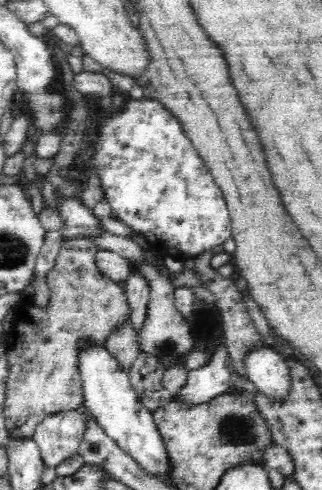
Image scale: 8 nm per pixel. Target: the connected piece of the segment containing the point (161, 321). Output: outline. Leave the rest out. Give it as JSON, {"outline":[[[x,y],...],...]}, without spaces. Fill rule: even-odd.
{"outline":[[[143,264],[142,268],[137,269],[148,281],[150,287],[147,316],[137,336],[140,350],[147,354],[153,354],[164,365],[164,368],[180,366],[180,356],[193,350],[193,336],[190,333],[190,325],[184,320],[182,313],[176,309],[174,299],[176,288],[170,279],[161,276],[152,264]]]}

